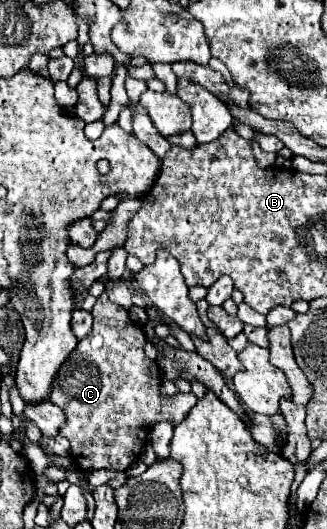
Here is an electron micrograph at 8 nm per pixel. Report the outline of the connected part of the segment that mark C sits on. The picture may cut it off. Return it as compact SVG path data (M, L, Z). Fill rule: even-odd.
M108 290L98 296L92 316L92 332L78 342L60 366L50 402L66 412L66 424L60 434L68 438L70 454L80 470L126 470L140 456L150 426L162 420L182 422L198 398L192 392L160 396L162 376L158 364L144 354L144 344L148 342L144 326L136 324L128 310L110 302Z

